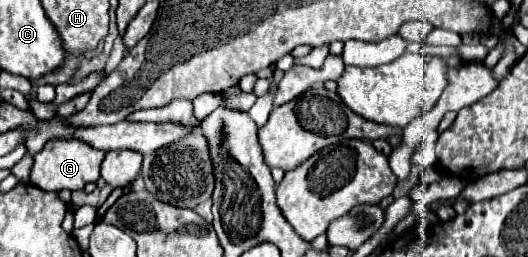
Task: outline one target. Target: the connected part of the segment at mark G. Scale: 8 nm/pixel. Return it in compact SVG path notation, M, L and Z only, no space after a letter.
M51 139L45 147L35 155L35 163L31 169L31 183L43 191L82 190L87 183L96 182L100 178L100 166L106 152L91 147L79 139Z

